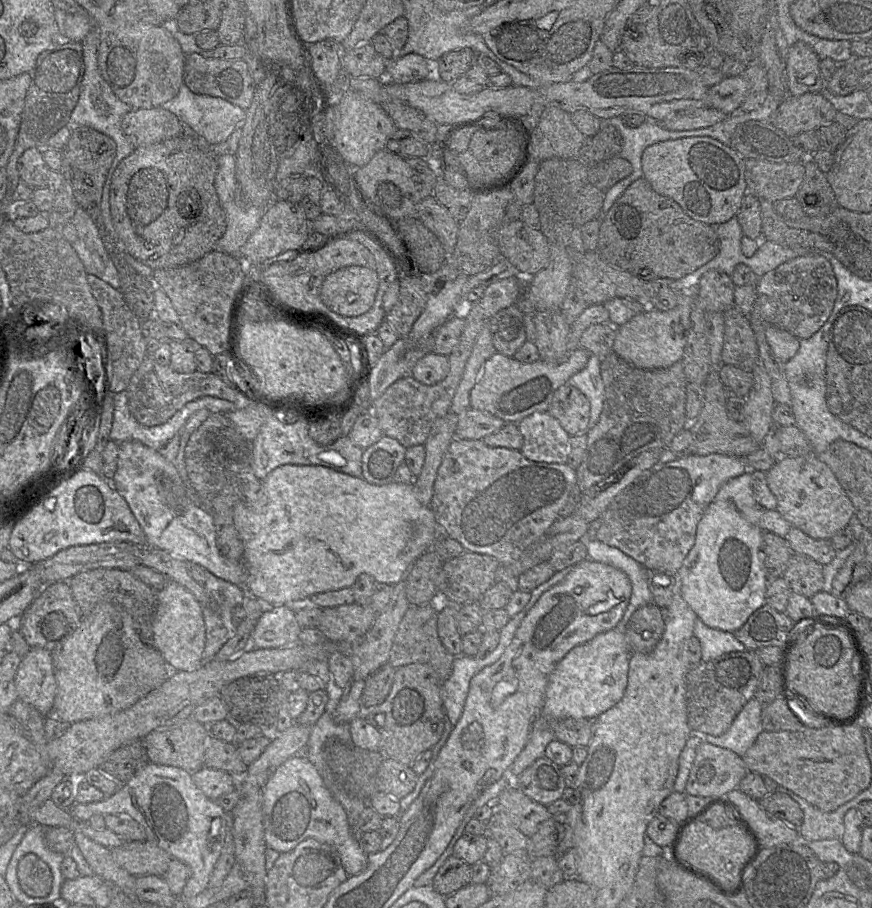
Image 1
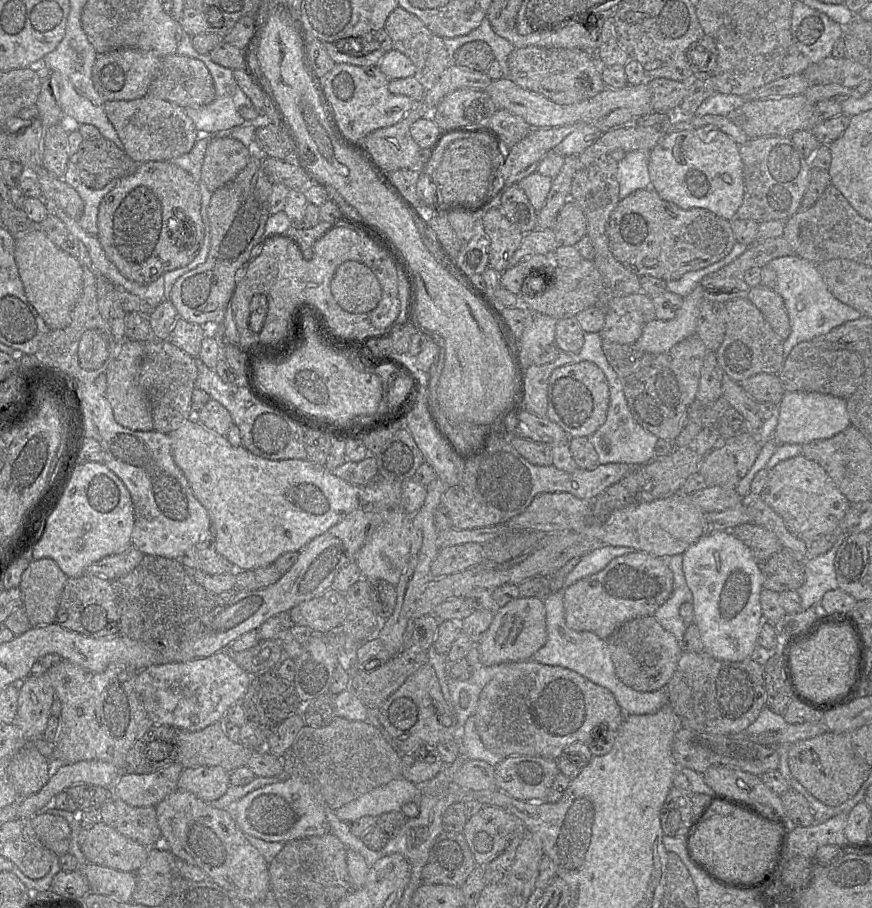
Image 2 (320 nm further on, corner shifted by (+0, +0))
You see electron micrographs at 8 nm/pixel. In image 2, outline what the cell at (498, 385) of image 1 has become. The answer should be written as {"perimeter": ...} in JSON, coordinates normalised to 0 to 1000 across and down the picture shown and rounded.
{"perimeter":[[[695,343],[694,356],[688,370],[694,374],[710,379],[727,379],[736,368],[740,355],[732,343],[709,346]]]}

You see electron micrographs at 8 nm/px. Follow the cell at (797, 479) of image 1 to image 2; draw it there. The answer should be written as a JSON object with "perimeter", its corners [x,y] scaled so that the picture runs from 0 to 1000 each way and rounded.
{"perimeter":[[[920,500],[893,509],[882,517],[872,543],[876,553],[898,573],[900,580],[924,597],[952,586],[960,586],[975,554],[946,517]]]}

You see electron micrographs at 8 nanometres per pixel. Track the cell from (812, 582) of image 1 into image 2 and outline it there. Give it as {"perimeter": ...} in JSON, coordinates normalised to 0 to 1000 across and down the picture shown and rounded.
{"perimeter":[[[897,602],[876,619],[869,619],[874,648],[892,653],[914,651],[922,642],[923,616]]]}

